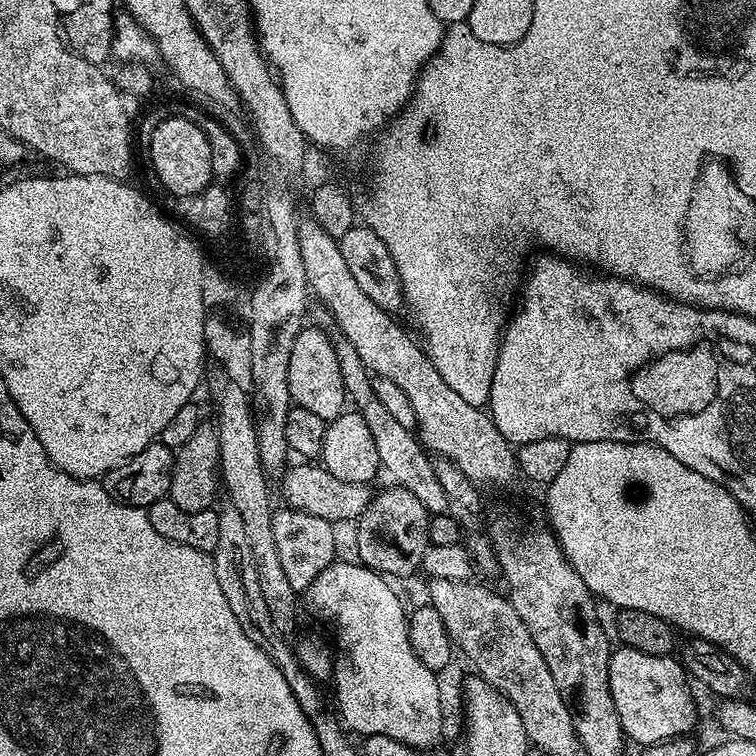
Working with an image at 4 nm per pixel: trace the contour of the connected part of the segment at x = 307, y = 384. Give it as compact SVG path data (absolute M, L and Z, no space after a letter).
M305 326L294 338L294 350L290 350L290 398L295 407L302 410L311 410L318 414L318 418L323 420L333 420L341 416L346 411L346 393L344 383L342 382L342 370L338 366L338 354L336 353L336 344L328 341L328 336L320 328Z

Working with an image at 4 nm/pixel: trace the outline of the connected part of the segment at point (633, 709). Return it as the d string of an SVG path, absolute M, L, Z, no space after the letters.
M617 647L608 663L608 681L610 694L614 694L614 710L618 710L625 737L631 743L633 740L636 746L660 744L687 735L695 726L693 685L683 663L675 655L655 656L642 654L642 650Z

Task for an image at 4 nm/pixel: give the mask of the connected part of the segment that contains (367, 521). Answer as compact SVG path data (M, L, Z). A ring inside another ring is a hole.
M387 486L377 491L362 515L356 528L355 559L366 568L373 568L385 578L408 576L424 562L424 552L430 543L428 522L430 513L410 490L399 486Z

